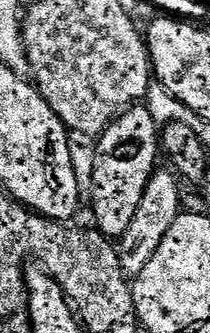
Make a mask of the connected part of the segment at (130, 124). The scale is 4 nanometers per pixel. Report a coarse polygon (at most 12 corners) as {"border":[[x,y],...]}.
{"border":[[134,105],[94,156],[97,227],[126,225],[157,166],[161,134]]}

